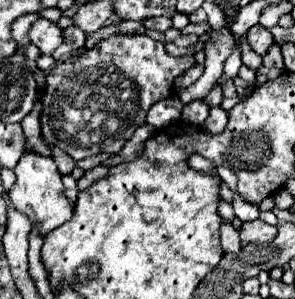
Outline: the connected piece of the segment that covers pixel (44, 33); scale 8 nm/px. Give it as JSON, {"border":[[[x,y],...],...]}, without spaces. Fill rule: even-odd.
{"border":[[[39,18],[29,28],[29,42],[35,44],[41,54],[51,54],[63,42],[63,30],[45,18]]]}

